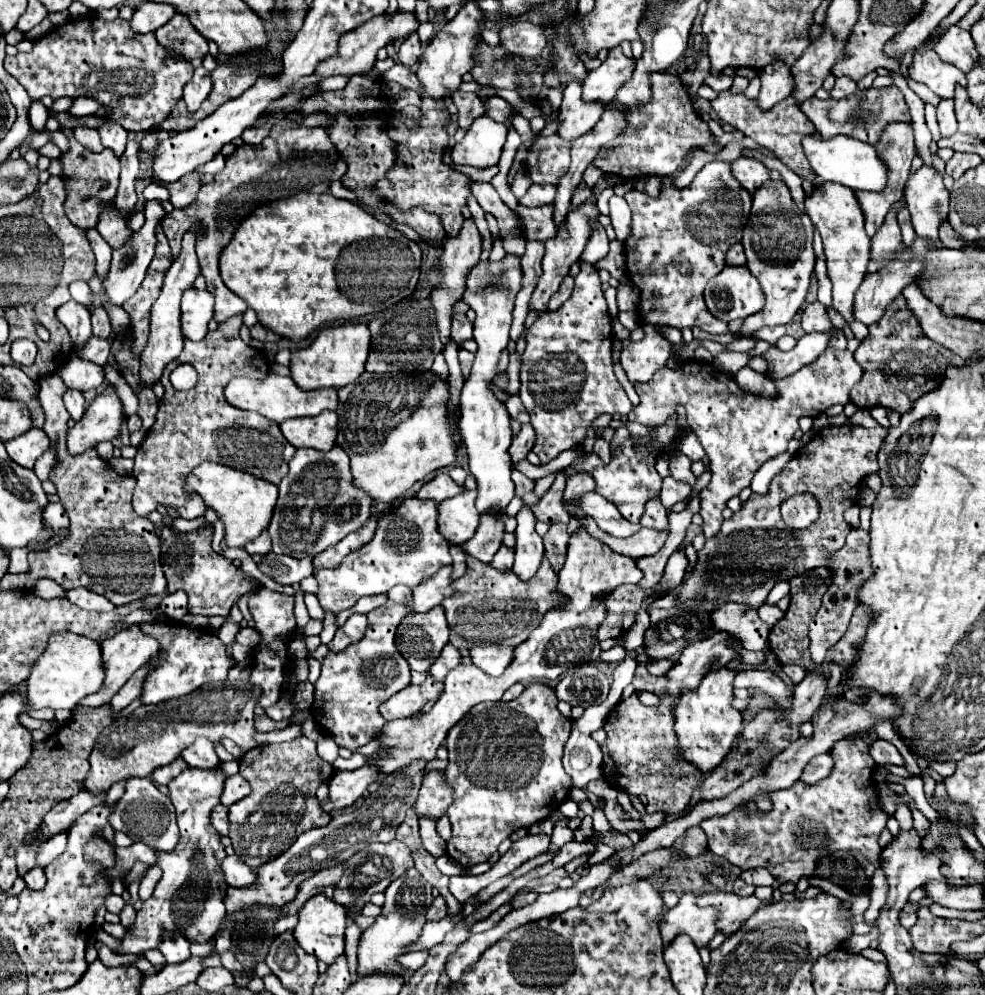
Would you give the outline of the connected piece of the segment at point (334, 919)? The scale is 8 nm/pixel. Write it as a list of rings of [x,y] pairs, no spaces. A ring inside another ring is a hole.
[[[315,895],[299,911],[299,923],[293,929],[293,935],[295,935],[297,943],[307,953],[313,953],[319,961],[331,965],[335,961],[335,957],[343,953],[343,947],[345,947],[345,925],[347,925],[345,907],[341,907],[339,903],[335,903],[333,899],[329,899],[325,895]]]

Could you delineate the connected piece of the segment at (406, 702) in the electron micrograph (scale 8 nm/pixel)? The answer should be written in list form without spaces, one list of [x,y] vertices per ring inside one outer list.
[[[427,675],[427,679],[421,685],[409,685],[405,689],[401,689],[397,695],[389,697],[381,705],[381,715],[387,721],[413,717],[427,701],[439,699],[441,687],[443,687],[443,683],[437,683],[431,675]]]

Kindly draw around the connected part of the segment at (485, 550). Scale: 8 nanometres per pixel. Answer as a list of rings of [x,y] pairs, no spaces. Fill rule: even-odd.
[[[481,515],[481,525],[477,535],[463,543],[465,549],[471,551],[479,561],[491,561],[495,551],[499,549],[505,535],[505,515]]]

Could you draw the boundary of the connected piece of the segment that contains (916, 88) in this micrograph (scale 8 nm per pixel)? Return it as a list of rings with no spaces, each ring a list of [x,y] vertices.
[[[911,78],[906,79],[909,87],[923,99],[924,103],[930,103],[937,107],[939,104],[940,98],[935,95],[926,85],[916,82]]]

